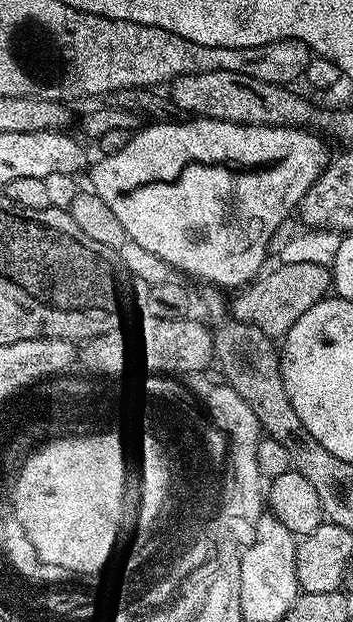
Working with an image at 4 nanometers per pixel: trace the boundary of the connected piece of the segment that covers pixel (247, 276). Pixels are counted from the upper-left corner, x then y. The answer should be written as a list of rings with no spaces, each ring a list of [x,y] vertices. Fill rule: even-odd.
[[[199,117],[196,119],[182,119],[176,123],[149,123],[149,125],[144,129],[144,127],[138,128],[136,132],[132,134],[129,138],[129,143],[123,151],[118,153],[107,153],[104,154],[100,159],[101,162],[94,164],[91,169],[91,174],[93,173],[93,185],[91,185],[92,192],[99,195],[99,199],[103,199],[103,203],[107,203],[107,207],[111,207],[111,211],[115,211],[115,215],[119,218],[119,223],[123,223],[123,231],[125,232],[126,238],[133,241],[138,249],[142,249],[145,254],[150,257],[157,257],[166,266],[169,265],[173,269],[178,269],[181,273],[186,273],[189,277],[198,277],[201,281],[206,281],[209,285],[218,285],[221,289],[233,289],[232,291],[240,290],[242,287],[248,286],[250,283],[256,282],[258,280],[259,274],[266,268],[265,257],[270,256],[269,252],[269,240],[275,231],[279,230],[279,225],[284,221],[290,220],[291,214],[289,213],[298,208],[303,199],[303,195],[306,191],[310,189],[315,183],[315,179],[318,177],[323,170],[325,170],[326,165],[329,164],[331,160],[331,152],[329,153],[330,146],[326,144],[324,140],[318,134],[304,128],[304,127],[294,127],[292,125],[240,125],[239,123],[231,123],[230,121],[216,121],[215,119],[207,119],[206,117]]]

